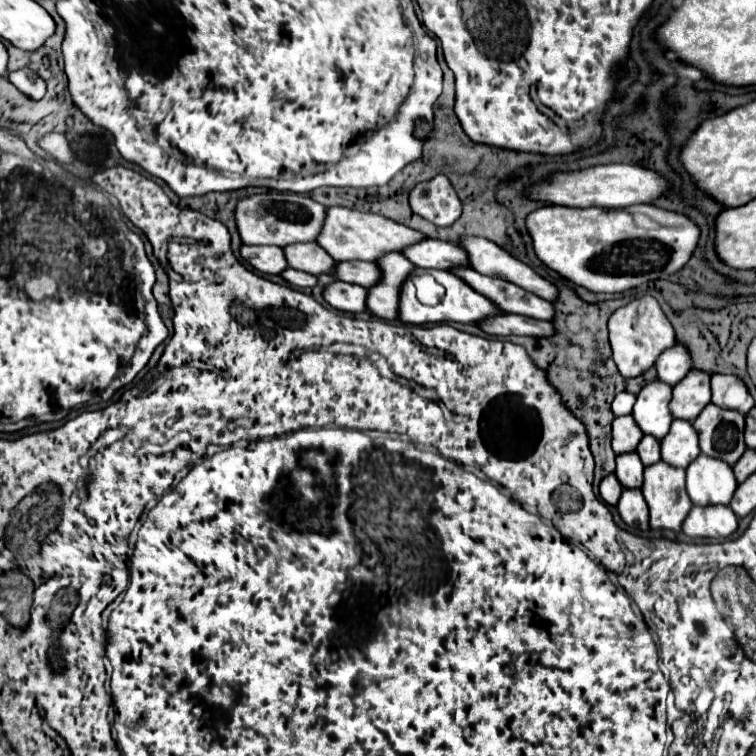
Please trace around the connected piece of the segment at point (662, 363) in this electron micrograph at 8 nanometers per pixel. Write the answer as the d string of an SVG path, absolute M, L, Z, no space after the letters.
M676 342L672 348L666 348L656 360L658 378L670 386L678 384L692 368L692 356L682 342Z

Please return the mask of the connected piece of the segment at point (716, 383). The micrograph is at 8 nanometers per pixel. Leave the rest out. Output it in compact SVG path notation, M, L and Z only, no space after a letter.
M724 374L712 376L712 402L718 404L720 408L738 410L742 414L748 414L748 410L754 406L754 400L746 384L738 376Z

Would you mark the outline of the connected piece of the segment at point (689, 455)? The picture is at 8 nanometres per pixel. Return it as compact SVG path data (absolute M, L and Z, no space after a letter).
M674 420L670 432L662 438L660 444L662 460L678 468L688 468L688 464L700 454L698 436L690 420Z

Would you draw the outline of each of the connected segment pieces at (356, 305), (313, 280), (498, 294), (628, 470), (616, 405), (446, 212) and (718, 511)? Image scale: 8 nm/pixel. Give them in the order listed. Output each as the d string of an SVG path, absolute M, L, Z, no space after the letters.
M334 282L324 288L324 298L330 306L342 312L364 312L366 310L366 298L368 290L360 288L358 284L344 284Z
M286 268L282 272L282 278L288 280L290 284L294 284L294 286L300 286L300 288L308 288L308 286L316 286L318 284L316 276L306 274L306 272L296 272L294 268Z
M454 268L456 276L460 276L464 282L468 282L476 292L484 294L492 302L498 304L498 308L506 314L522 314L538 320L552 320L548 318L554 308L552 302L526 292L520 286L510 284L508 280L496 280L492 276L484 276L472 268Z
M624 452L624 456L616 458L616 476L624 488L642 486L644 464L640 464L640 456L636 452Z
M620 392L620 394L616 394L616 398L612 402L614 416L630 414L632 408L634 408L634 402L636 402L636 394L632 394L632 392Z
M446 174L416 184L410 192L410 206L436 226L450 226L462 214L460 198Z
M714 504L712 508L692 506L682 530L690 538L728 538L738 528L738 516L730 506Z

